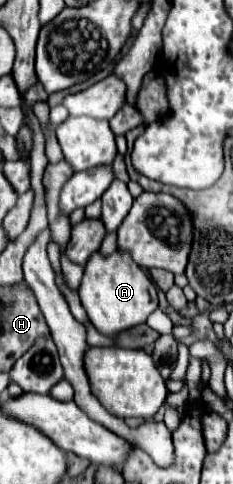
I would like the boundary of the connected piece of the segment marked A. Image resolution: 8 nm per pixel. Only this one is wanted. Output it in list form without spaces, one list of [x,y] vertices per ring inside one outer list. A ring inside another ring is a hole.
[[[99,251],[91,253],[79,285],[79,297],[89,321],[99,333],[107,337],[145,323],[147,317],[157,309],[157,287],[153,285],[147,271],[141,269],[127,251],[115,251],[111,255],[101,255]]]

